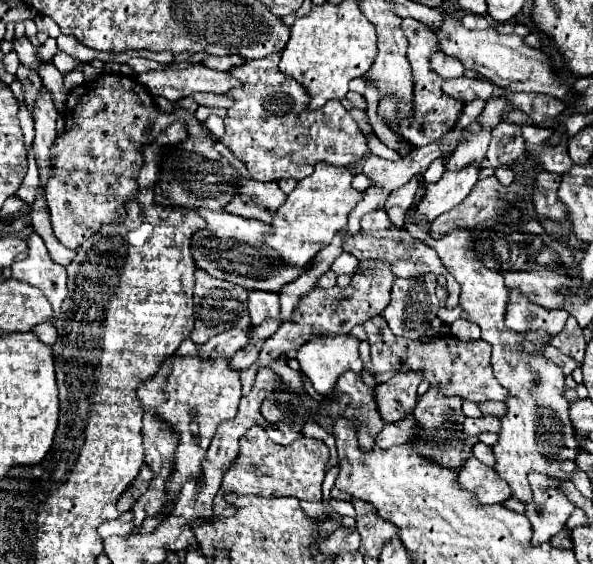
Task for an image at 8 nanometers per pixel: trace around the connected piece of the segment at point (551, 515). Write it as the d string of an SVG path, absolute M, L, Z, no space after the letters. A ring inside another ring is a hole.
M531 473L529 485L533 491L533 499L531 505L527 505L525 515L533 527L533 537L529 545L537 547L565 527L565 521L573 511L573 503L569 503L567 497L559 493L559 481L547 475Z

